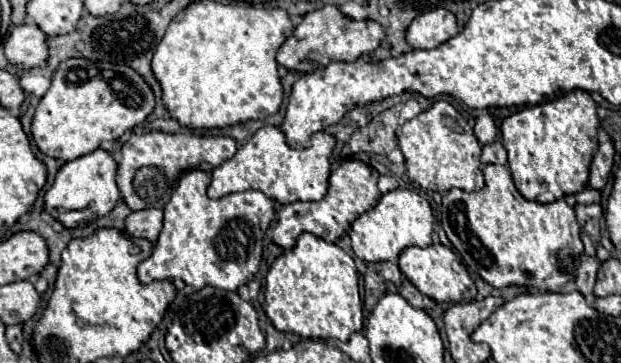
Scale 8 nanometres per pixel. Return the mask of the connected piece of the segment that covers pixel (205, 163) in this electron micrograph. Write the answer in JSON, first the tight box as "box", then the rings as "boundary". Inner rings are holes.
{"box":[117,132,237,210],"boundary":[[[165,132],[133,134],[121,146],[121,158],[117,164],[117,186],[129,210],[163,208],[177,186],[177,178],[185,170],[195,168],[211,174],[213,168],[233,158],[235,150],[237,150],[235,142],[225,136],[195,136],[195,134],[165,134]],[[139,170],[143,170],[145,174],[141,176],[141,182],[137,182],[135,186],[135,176]]]}

